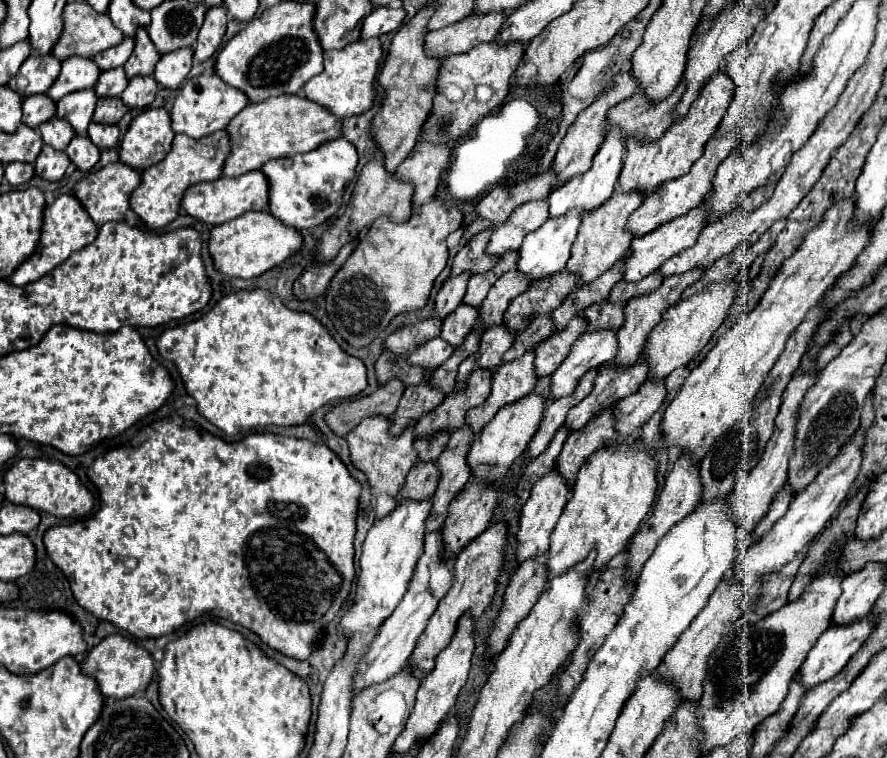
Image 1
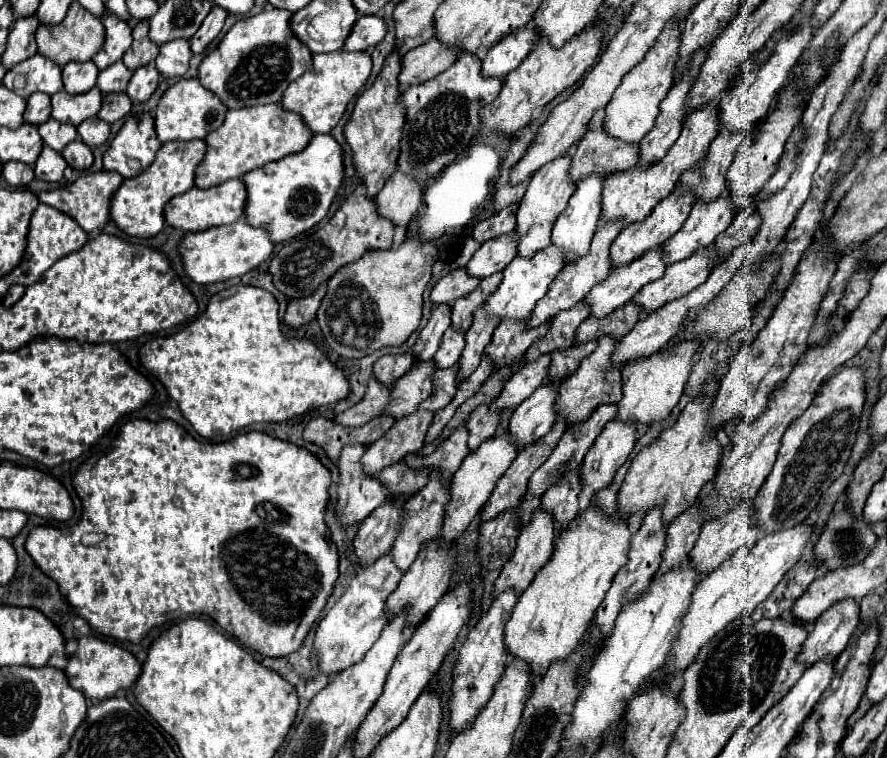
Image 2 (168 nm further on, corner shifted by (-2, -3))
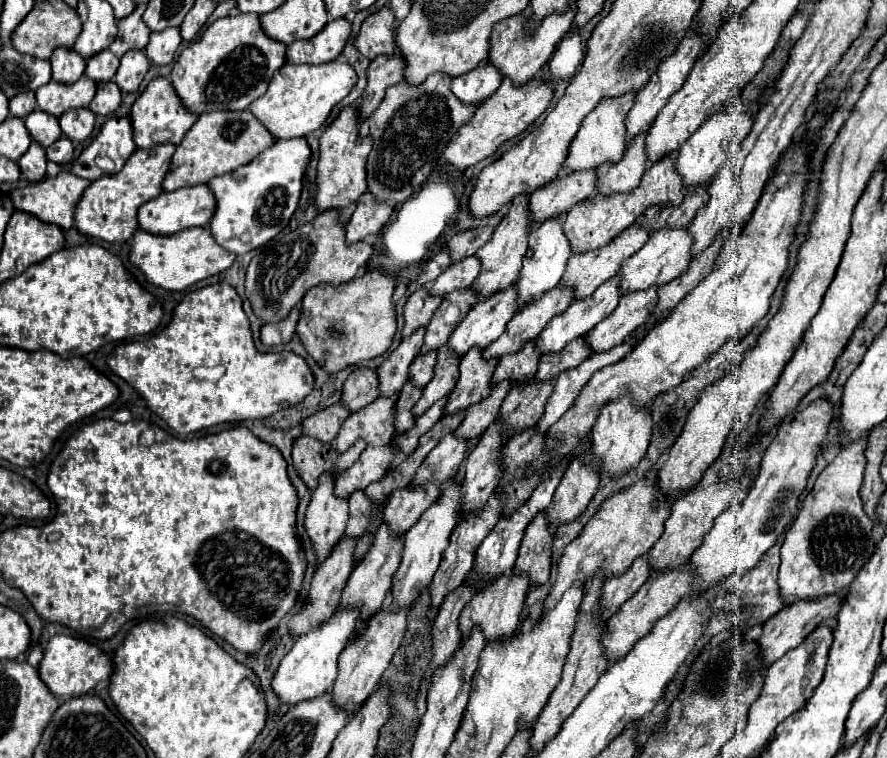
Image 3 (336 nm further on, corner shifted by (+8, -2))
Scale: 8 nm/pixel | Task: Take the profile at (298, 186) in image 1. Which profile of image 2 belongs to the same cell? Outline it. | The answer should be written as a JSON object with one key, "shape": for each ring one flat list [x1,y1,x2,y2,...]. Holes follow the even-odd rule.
{"shape":[[315,134,307,150,269,162,263,168,251,170,243,178,247,186,247,222,255,228,269,230,273,242,295,238,327,216,343,186,343,176,345,166,341,144,331,134]]}

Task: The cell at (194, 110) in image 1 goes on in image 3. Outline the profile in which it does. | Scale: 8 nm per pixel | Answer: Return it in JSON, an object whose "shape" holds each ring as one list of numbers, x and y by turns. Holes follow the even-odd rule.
{"shape":[[157,77,157,79,149,81,149,85,145,87,145,91,131,105,129,119,131,119,131,125,133,125,135,145,143,147,143,149,149,149,149,147,161,145,161,143,179,145,181,139,183,139,183,135,187,133,187,129,191,129,191,125,197,121,197,115,189,113,183,107,183,103,177,97,177,93,173,91,173,85,171,85,169,79]]}

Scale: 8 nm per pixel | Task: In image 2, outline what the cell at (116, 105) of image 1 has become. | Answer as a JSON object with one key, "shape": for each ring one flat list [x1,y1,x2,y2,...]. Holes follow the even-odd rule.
{"shape":[[113,92,113,94,103,96,103,106,101,106,101,110,99,110,97,116,99,116,103,122,113,124,113,122,121,120,123,116,127,116,129,110,131,110,131,100,129,100,129,96,127,96,125,92]]}

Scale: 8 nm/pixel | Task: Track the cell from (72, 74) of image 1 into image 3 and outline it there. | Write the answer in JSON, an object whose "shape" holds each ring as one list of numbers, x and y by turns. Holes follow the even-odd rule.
{"shape":[[57,47,49,61,53,67,53,81,57,83,75,83,87,65,79,53,65,47]]}

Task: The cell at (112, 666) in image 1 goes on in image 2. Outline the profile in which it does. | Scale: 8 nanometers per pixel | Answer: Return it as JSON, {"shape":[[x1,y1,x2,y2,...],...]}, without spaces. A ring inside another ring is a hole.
{"shape":[[85,636,79,640,77,652,71,654,65,674,71,682,71,686,77,690,83,690,87,698,105,700,105,698,117,696,117,692,121,692,121,690,129,690,137,682,137,678,141,674,141,662,129,650,125,650,113,642]]}

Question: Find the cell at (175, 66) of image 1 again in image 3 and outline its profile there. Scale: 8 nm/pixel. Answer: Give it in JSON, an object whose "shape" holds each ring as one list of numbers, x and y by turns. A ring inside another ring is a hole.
{"shape":[[163,29,161,33,151,33,145,53,153,65,167,65,173,61,179,43,179,29]]}

